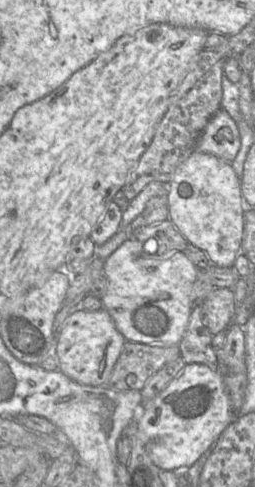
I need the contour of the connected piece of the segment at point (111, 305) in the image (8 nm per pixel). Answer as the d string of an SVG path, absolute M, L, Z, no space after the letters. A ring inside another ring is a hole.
M130 237L105 259L103 271L108 287L101 298L102 308L108 311L116 328L127 341L146 344L179 344L193 309L191 292L200 271L183 251L164 259L152 258L144 253L137 239Z

